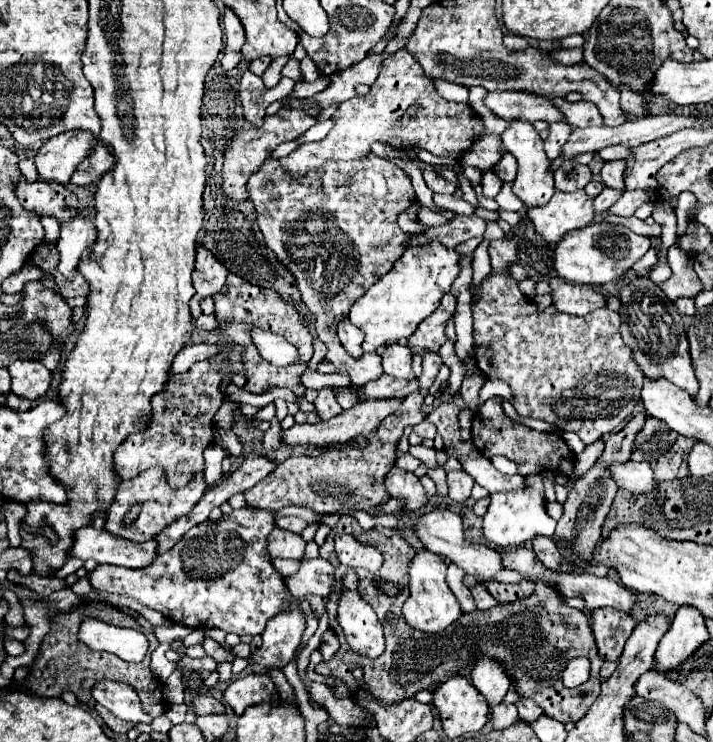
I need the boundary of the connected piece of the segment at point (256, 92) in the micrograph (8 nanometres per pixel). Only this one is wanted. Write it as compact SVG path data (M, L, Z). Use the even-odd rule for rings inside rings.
M247 69L241 77L241 105L243 105L245 119L253 127L261 127L263 117L265 117L265 109L273 101L287 97L293 91L293 87L295 87L295 81L283 77L273 89L267 89L263 85L261 77L257 77L255 73L251 73Z

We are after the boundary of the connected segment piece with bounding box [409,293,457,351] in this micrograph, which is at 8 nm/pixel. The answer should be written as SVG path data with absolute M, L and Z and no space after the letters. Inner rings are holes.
M445 293L439 307L431 313L431 317L421 321L417 331L409 337L409 345L417 349L423 347L423 349L437 351L447 341L445 323L455 313L455 307L457 307L457 299L451 293Z

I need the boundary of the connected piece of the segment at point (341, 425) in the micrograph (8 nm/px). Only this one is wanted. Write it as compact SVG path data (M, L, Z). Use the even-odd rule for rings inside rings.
M371 399L371 401L359 401L355 407L351 407L349 411L343 411L341 415L329 419L329 421L321 421L317 425L293 425L289 429L281 429L279 437L281 443L297 447L309 447L309 445L317 445L317 447L327 447L327 445L337 445L337 443L345 443L351 441L359 435L367 435L373 437L377 433L377 427L383 423L383 419L387 415L393 415L399 407L403 405L403 399Z

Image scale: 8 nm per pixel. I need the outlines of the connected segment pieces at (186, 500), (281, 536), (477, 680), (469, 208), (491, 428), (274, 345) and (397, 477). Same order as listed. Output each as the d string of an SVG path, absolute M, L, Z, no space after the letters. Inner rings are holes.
M153 467L147 469L145 473L139 473L137 477L129 479L129 481L121 481L117 487L117 495L115 501L109 507L109 525L105 527L109 533L117 533L119 537L131 539L131 541L149 541L155 533L159 533L165 525L173 523L177 517L181 517L183 513L189 513L191 507L203 497L205 491L205 481L203 481L203 473L197 473L197 477L193 477L193 481L181 489L173 489L167 485L165 475L161 471L161 467ZM133 505L141 505L141 513L137 515L137 519L131 525L125 525L123 519L129 513L129 509Z
M273 529L273 533L267 539L267 547L269 547L269 555L271 559L301 559L303 551L305 551L305 541L301 539L301 535L295 533L285 533L283 529Z
M479 661L471 673L471 681L477 691L483 693L489 707L499 705L511 687L511 679L497 661Z
M435 193L433 201L436 206L441 207L449 211L458 211L457 213L462 215L475 214L475 208L470 203L466 202L463 198L454 197L448 194Z
M491 397L487 399L473 417L473 445L485 455L505 455L507 459L515 461L519 465L519 475L531 475L537 471L555 471L563 473L567 479L575 475L575 453L567 447L567 443L557 435L557 433L541 433L533 431L513 419L509 419L503 413L503 399L501 397Z
M255 329L253 341L255 341L259 353L273 365L289 365L289 363L297 361L297 349L293 349L293 345L289 345L283 337L277 337L275 333Z
M393 467L385 475L385 487L387 487L389 495L403 497L405 509L409 509L409 511L417 511L421 505L427 503L425 489L423 489L419 477L411 471L403 471L399 467Z

